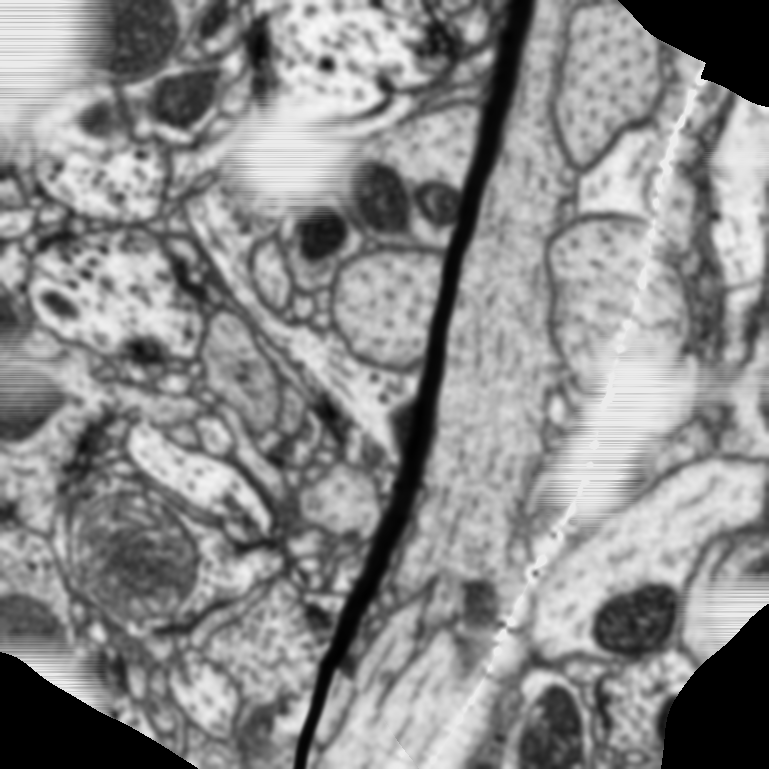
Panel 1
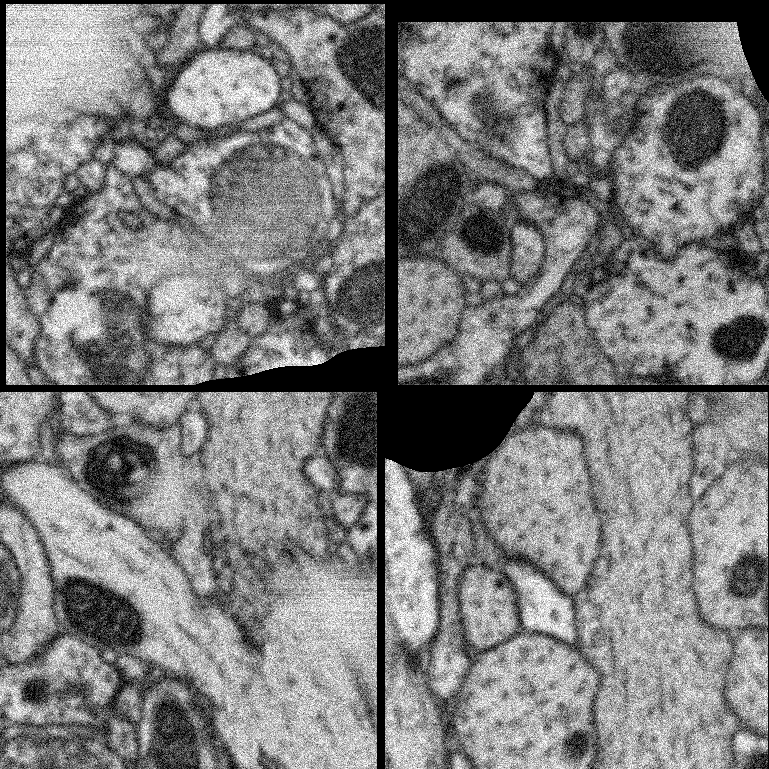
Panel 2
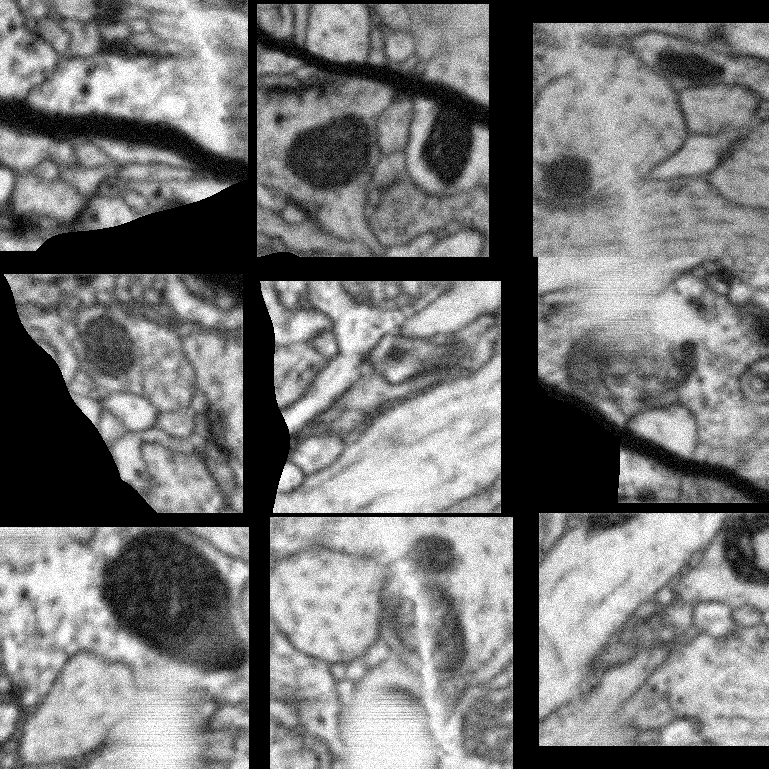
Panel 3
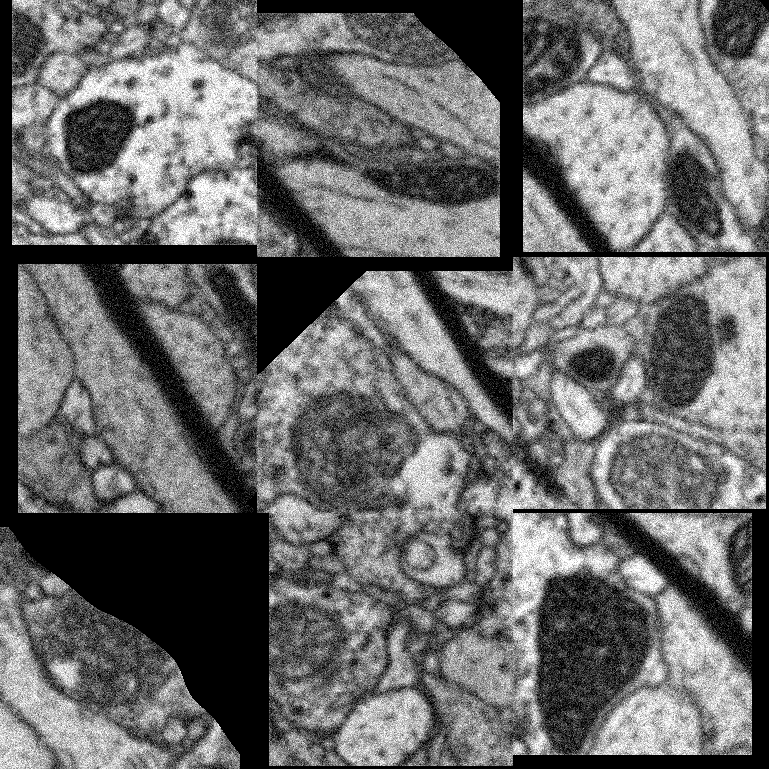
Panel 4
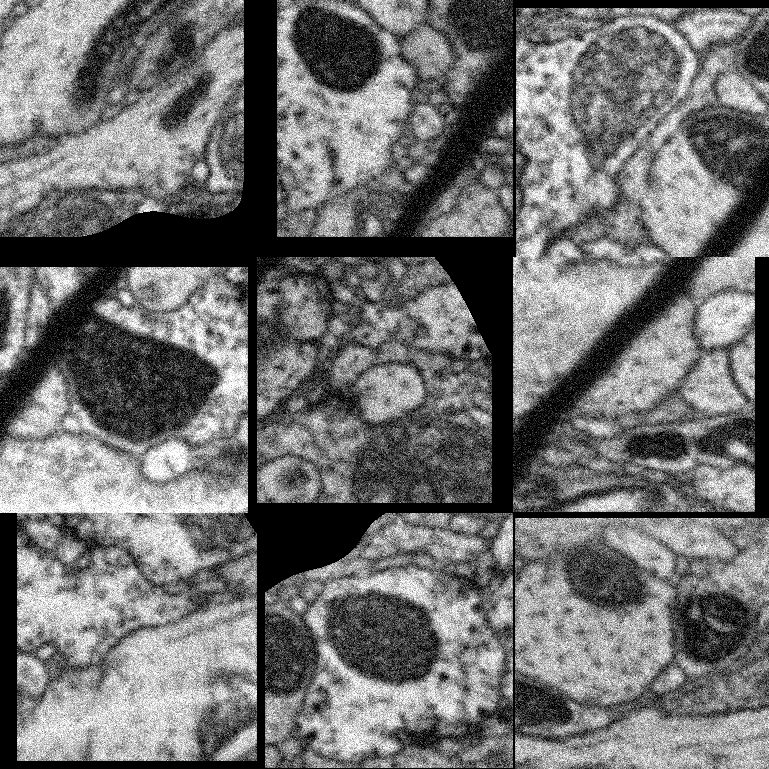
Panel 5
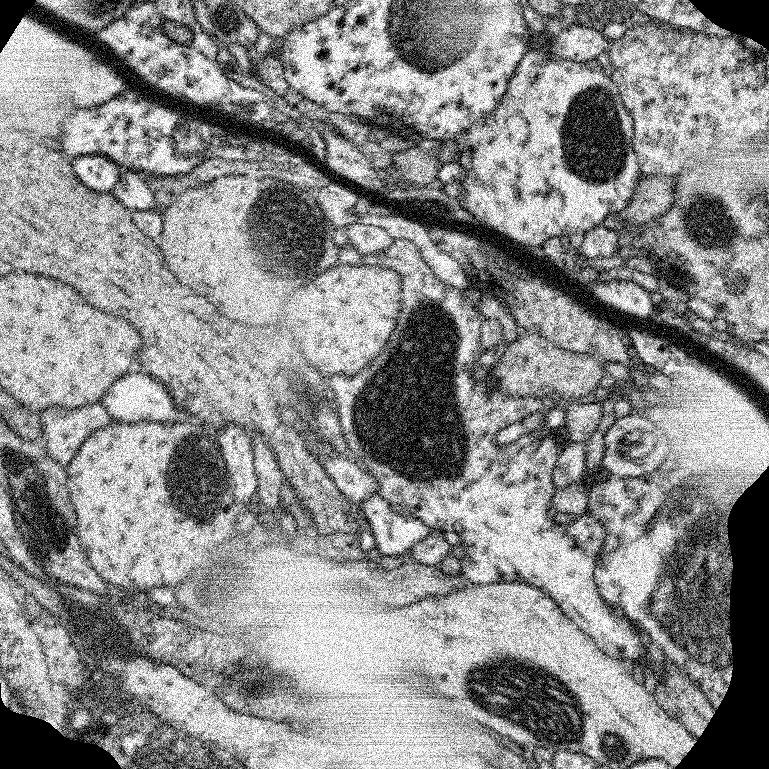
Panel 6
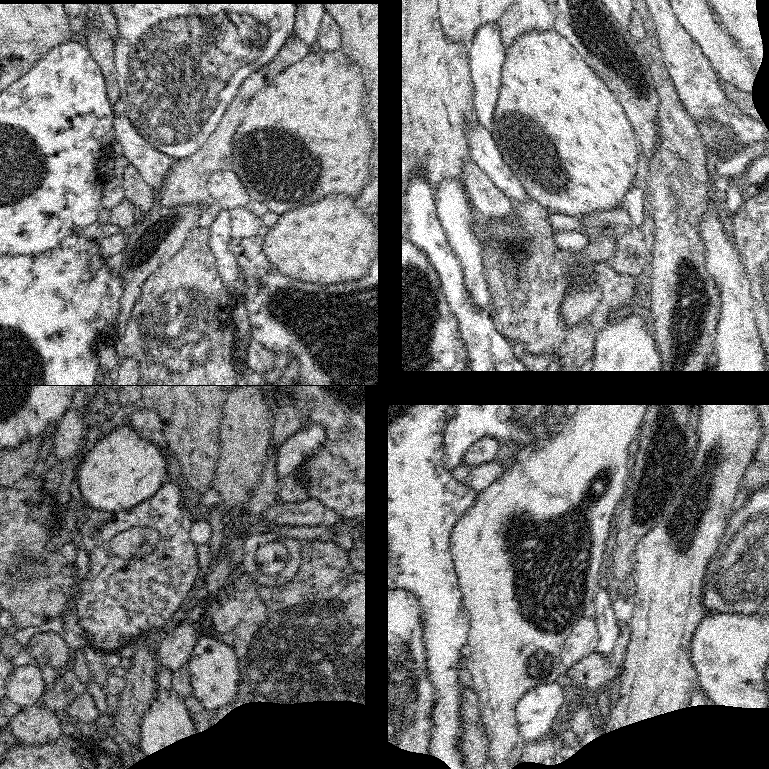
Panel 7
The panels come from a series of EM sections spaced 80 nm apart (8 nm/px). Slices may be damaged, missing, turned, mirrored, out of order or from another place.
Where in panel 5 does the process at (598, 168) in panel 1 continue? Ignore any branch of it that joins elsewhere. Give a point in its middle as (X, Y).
(724, 317)

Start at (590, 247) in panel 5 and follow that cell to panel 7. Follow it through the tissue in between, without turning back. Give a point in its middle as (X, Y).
(309, 11)

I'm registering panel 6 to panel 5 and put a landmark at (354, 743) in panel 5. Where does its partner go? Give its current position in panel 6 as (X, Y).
(321, 81)

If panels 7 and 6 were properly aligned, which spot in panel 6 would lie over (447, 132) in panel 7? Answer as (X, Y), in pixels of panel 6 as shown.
(224, 378)

